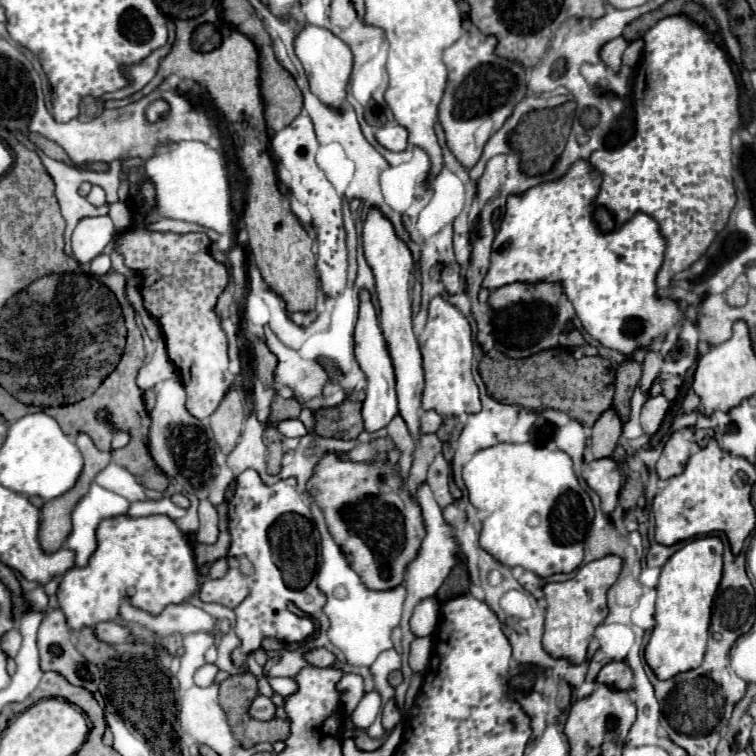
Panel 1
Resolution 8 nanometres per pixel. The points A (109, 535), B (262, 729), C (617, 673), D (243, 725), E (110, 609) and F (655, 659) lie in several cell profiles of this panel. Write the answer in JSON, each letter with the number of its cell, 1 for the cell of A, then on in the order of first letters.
{"A":1,"B":2,"C":3,"D":2,"E":1,"F":4}

